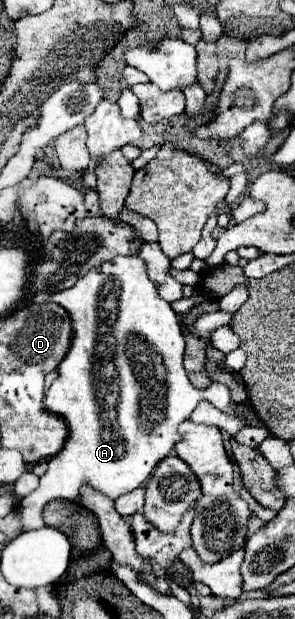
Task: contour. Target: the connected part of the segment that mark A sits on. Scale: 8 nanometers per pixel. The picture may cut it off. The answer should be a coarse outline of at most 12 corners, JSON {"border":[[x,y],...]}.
{"border":[[137,256],[53,292],[73,324],[45,408],[69,426],[23,528],[139,488],[201,400]]}

